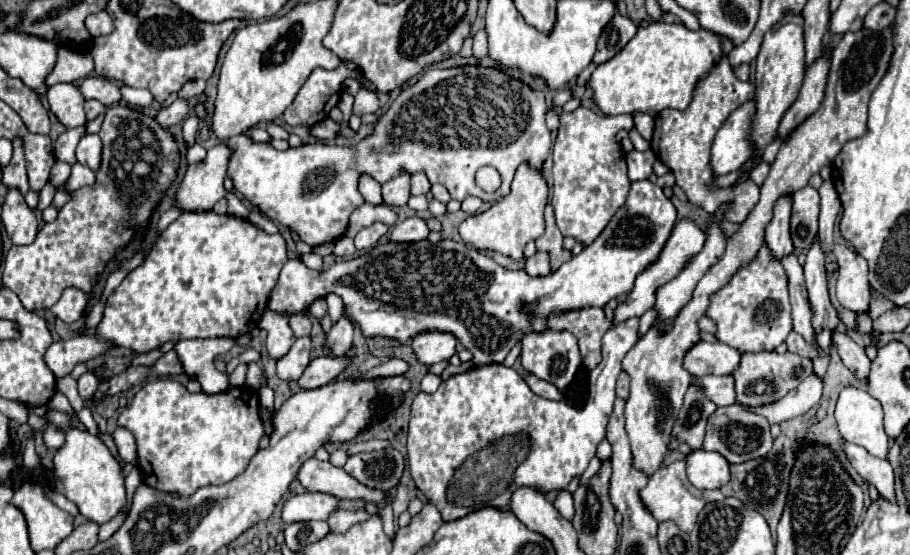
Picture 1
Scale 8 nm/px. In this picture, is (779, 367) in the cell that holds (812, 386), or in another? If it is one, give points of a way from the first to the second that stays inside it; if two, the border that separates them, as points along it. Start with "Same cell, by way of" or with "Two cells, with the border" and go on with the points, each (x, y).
Two cells, with the border (744, 407), (757, 407), (776, 402), (783, 398), (783, 396), (786, 396), (791, 390), (797, 388), (806, 377), (810, 376), (810, 373), (814, 373)

